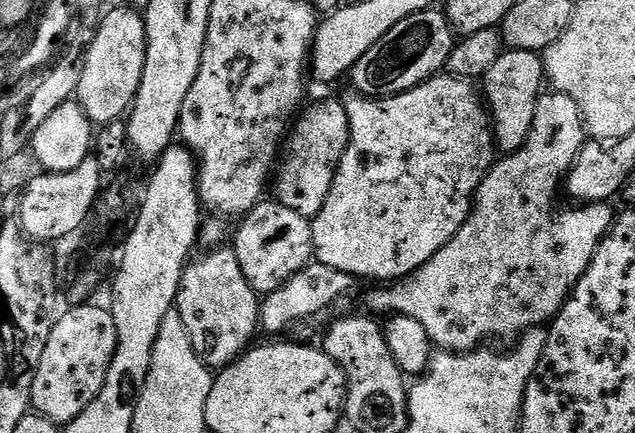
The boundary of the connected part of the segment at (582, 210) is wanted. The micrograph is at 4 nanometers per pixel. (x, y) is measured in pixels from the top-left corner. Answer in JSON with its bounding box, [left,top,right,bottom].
[364,90,614,353]

